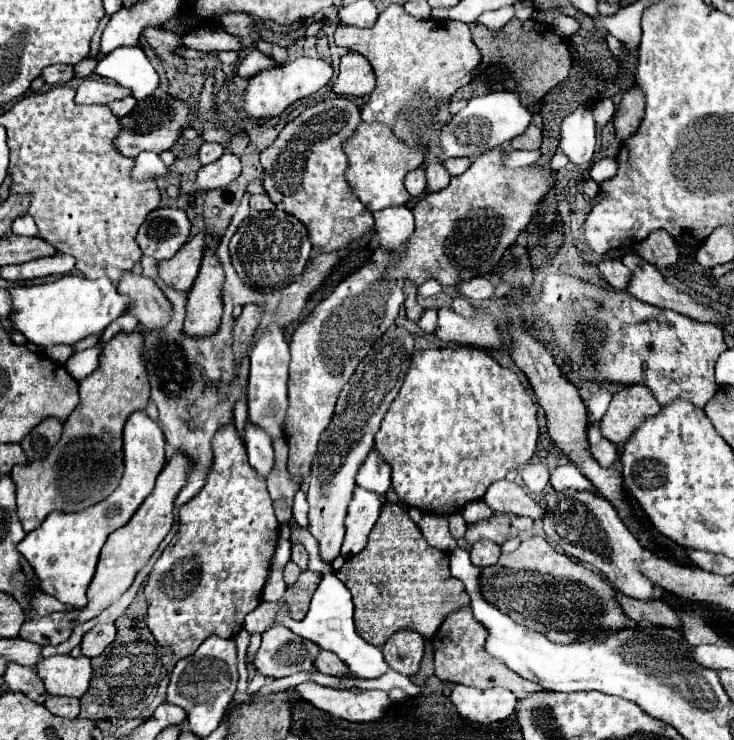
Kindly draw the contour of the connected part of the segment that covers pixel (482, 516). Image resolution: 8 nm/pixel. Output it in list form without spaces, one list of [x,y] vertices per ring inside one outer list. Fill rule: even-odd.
[[[484,500],[470,502],[470,504],[466,504],[464,510],[462,510],[462,516],[464,516],[464,520],[466,520],[468,524],[478,522],[478,520],[486,520],[486,518],[490,518],[492,514],[494,514],[494,512],[488,508],[488,504],[484,504]]]

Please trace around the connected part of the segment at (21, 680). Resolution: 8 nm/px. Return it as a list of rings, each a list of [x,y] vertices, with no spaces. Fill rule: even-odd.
[[[8,664],[8,670],[4,674],[4,682],[10,692],[22,692],[40,704],[48,698],[48,692],[46,692],[40,676],[28,666]]]

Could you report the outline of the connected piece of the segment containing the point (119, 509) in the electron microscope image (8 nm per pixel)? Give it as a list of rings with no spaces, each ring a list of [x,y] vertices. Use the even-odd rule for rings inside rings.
[[[134,412],[124,426],[124,476],[120,486],[106,500],[72,514],[52,512],[44,524],[26,534],[26,538],[18,544],[18,552],[28,560],[40,584],[38,590],[54,596],[56,600],[72,606],[86,606],[86,590],[94,578],[96,562],[106,538],[112,530],[122,528],[140,508],[144,498],[154,490],[156,476],[162,472],[166,464],[164,456],[164,434],[160,426],[146,416],[146,412]]]

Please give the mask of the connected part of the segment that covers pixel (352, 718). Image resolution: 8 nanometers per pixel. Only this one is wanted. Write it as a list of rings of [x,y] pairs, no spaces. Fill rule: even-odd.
[[[302,682],[296,686],[296,692],[312,706],[348,722],[378,720],[390,706],[388,694],[380,690],[368,690],[360,694],[354,690],[334,690],[314,682]]]

